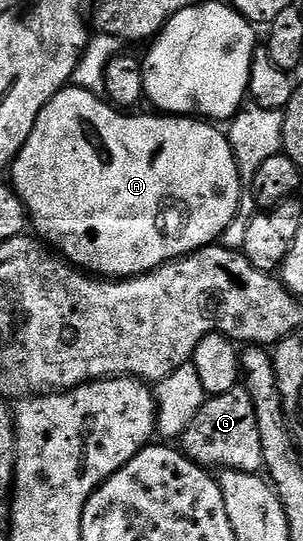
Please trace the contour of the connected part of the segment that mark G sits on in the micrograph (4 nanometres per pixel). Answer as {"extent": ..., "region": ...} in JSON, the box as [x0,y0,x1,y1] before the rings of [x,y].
{"extent":[181,386,264,474],"region":[[[237,386],[220,396],[212,396],[201,406],[197,418],[189,422],[189,426],[181,437],[181,451],[195,464],[202,464],[208,470],[232,468],[242,472],[256,474],[264,471],[263,451],[261,450],[261,430],[257,430],[257,410],[253,406],[253,398],[249,398],[246,387]]]}

